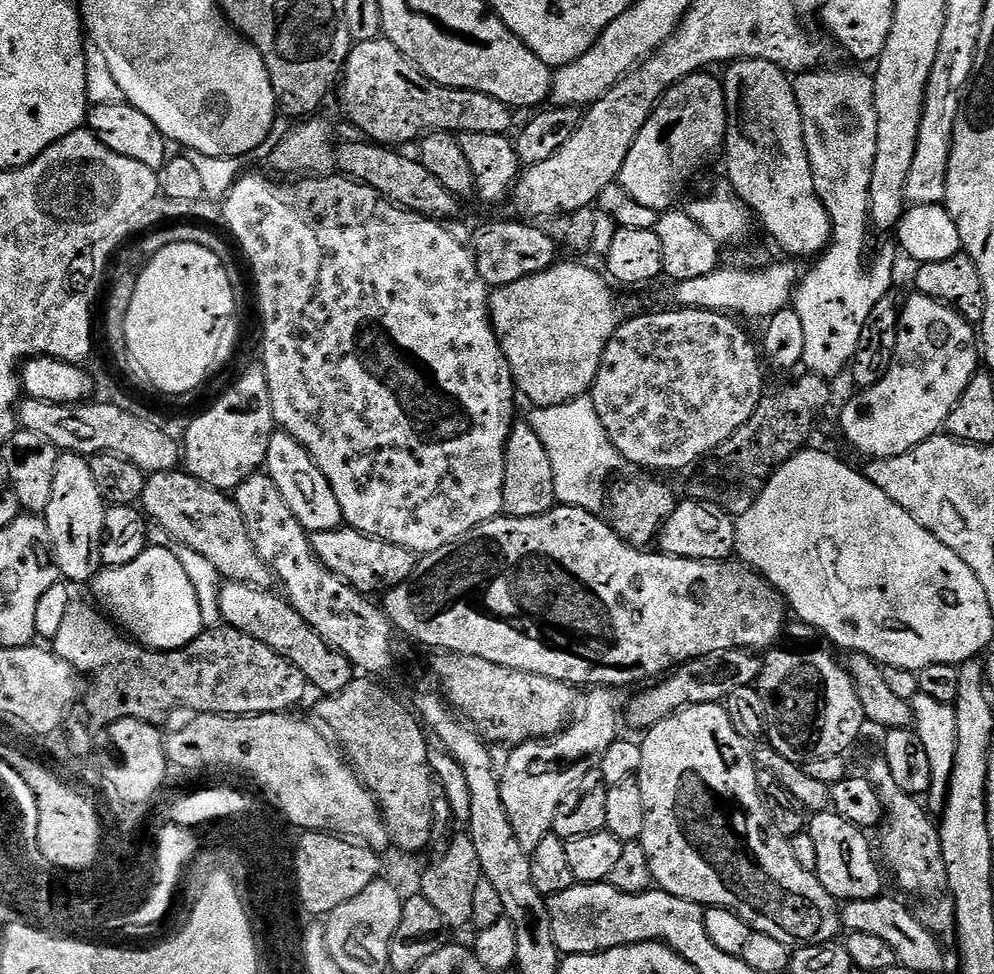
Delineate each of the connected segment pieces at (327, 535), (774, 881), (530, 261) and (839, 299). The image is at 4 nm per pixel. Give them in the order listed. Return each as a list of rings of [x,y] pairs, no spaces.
[[[347,526],[318,530],[311,533],[310,539],[314,554],[322,562],[322,566],[326,566],[326,570],[345,580],[356,591],[365,594],[383,594],[406,582],[417,561],[417,557],[408,548],[367,536]]]
[[[703,704],[702,706],[689,706],[680,712],[675,712],[670,718],[658,722],[653,728],[647,729],[645,740],[642,740],[642,766],[638,773],[640,789],[642,790],[642,834],[638,843],[646,850],[646,858],[650,858],[650,870],[652,879],[663,891],[674,894],[683,900],[689,900],[695,904],[703,904],[713,908],[725,908],[734,910],[742,922],[751,926],[753,932],[770,934],[770,938],[778,938],[778,942],[789,946],[801,944],[831,944],[842,932],[840,923],[841,905],[836,897],[830,895],[826,886],[816,877],[815,872],[802,870],[802,865],[794,859],[794,850],[789,837],[778,834],[774,822],[764,805],[764,797],[760,795],[760,776],[753,753],[744,737],[738,734],[738,730],[732,724],[728,716],[727,707],[724,704]]]
[[[520,218],[512,220],[496,220],[493,224],[484,224],[473,231],[470,251],[476,258],[478,274],[482,274],[482,282],[488,284],[489,289],[495,290],[502,286],[510,286],[510,282],[518,282],[518,278],[526,278],[530,274],[538,274],[542,270],[552,267],[558,260],[558,249],[543,227],[532,222],[525,222]]]
[[[828,70],[799,73],[792,80],[792,89],[802,114],[814,186],[828,211],[832,238],[815,261],[817,264],[801,275],[790,304],[796,309],[806,334],[801,365],[811,375],[834,380],[845,373],[855,358],[862,326],[866,326],[870,310],[886,295],[884,287],[892,276],[892,260],[880,256],[869,268],[864,268],[864,251],[868,248],[870,233],[871,182],[878,154],[874,79],[864,72],[824,71]]]

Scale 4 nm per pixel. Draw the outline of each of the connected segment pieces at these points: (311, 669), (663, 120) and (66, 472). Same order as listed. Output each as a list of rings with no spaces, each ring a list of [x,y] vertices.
[[[228,582],[221,587],[218,593],[220,601],[220,618],[227,627],[234,630],[242,630],[250,634],[250,638],[258,638],[258,642],[266,642],[270,650],[282,654],[302,674],[306,674],[309,685],[316,688],[324,696],[333,696],[346,686],[354,678],[352,663],[338,650],[331,648],[314,629],[308,625],[306,618],[298,614],[283,595],[275,596],[272,590],[253,588],[251,584],[237,584]]]
[[[697,74],[688,76],[679,84],[673,86],[664,95],[660,105],[652,112],[652,116],[642,126],[642,134],[630,146],[630,154],[626,154],[626,162],[622,166],[618,182],[632,195],[642,206],[650,206],[656,213],[671,209],[672,204],[680,196],[680,191],[688,184],[688,179],[695,174],[696,168],[704,164],[716,152],[725,147],[728,135],[728,104],[724,100],[724,86],[719,79],[712,74]]]
[[[73,452],[60,455],[58,466],[54,466],[54,490],[50,493],[50,506],[46,506],[42,513],[52,539],[52,557],[56,560],[56,571],[73,585],[87,585],[102,571],[100,559],[106,505],[102,494],[98,494],[94,477],[90,475],[88,462],[89,457]]]

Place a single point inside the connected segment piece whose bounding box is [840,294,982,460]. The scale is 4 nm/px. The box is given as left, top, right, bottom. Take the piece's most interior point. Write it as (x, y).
(936, 353)

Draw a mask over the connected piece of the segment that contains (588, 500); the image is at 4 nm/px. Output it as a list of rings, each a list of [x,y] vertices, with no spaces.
[[[591,395],[575,396],[564,404],[555,404],[545,408],[533,407],[532,413],[526,416],[526,422],[538,434],[542,446],[546,446],[546,454],[550,454],[550,466],[554,466],[554,494],[561,505],[570,508],[581,508],[587,512],[603,513],[606,508],[606,484],[602,481],[611,472],[622,466],[620,451],[610,442],[606,434],[606,426],[602,426],[602,418],[598,418],[598,410],[594,410]]]

